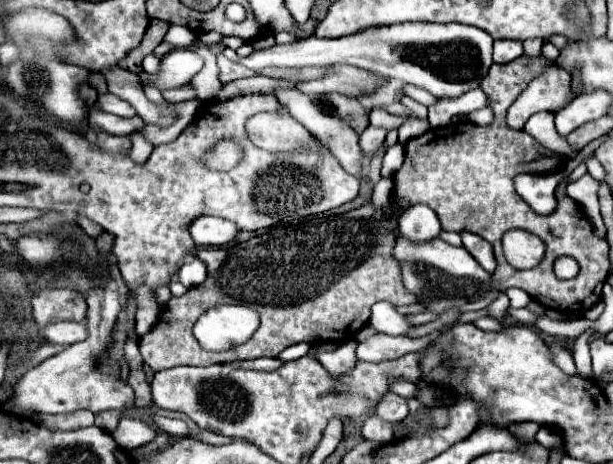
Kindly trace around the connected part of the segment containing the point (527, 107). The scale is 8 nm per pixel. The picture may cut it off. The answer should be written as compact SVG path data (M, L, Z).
M553 65L543 75L533 79L529 87L507 111L507 125L523 129L525 121L539 111L561 111L571 101L571 75L561 67Z

